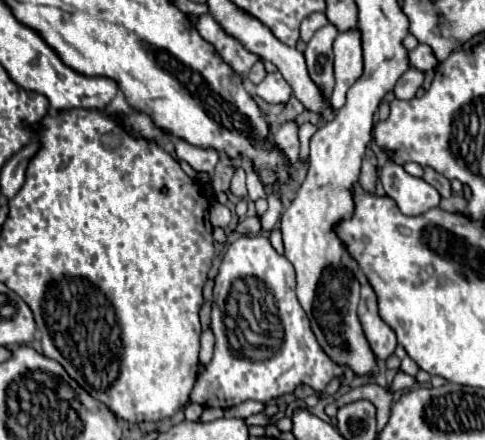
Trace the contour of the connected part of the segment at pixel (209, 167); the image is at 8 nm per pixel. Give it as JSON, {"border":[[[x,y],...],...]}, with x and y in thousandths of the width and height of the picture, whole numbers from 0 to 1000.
{"border":[[[375,311],[359,316],[363,330],[363,357],[375,366],[388,366],[408,393],[429,389],[441,393],[441,380],[449,370],[449,343],[445,339],[412,339],[404,330],[388,330]]]}

